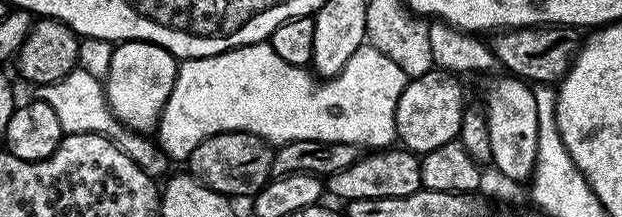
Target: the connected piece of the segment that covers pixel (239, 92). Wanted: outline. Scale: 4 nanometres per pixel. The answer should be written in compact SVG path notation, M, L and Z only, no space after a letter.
M268 41L240 46L210 58L186 58L178 65L171 96L157 121L155 142L170 160L188 160L200 142L232 130L254 134L270 144L319 140L346 142L358 148L389 148L397 142L395 108L399 96L403 96L406 81L407 77L395 61L368 44L359 47L335 77L324 80L318 80L306 67L287 64Z

